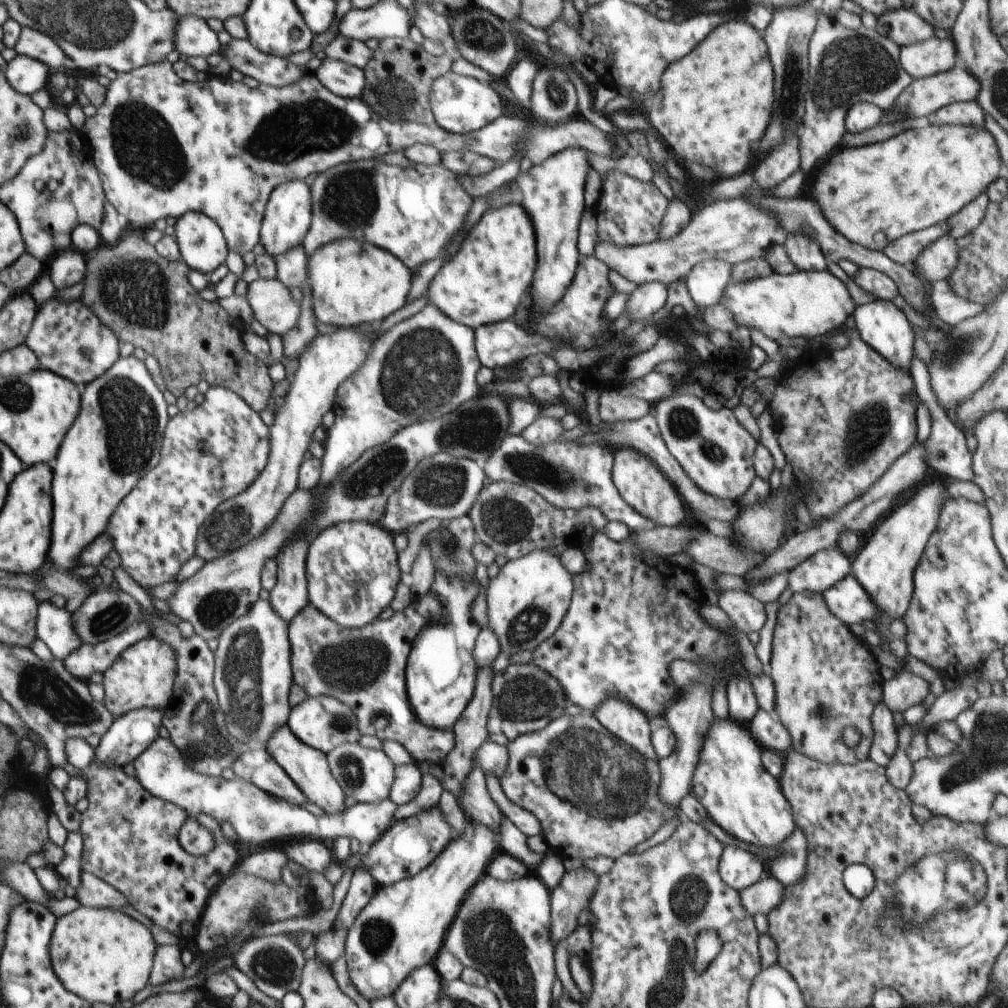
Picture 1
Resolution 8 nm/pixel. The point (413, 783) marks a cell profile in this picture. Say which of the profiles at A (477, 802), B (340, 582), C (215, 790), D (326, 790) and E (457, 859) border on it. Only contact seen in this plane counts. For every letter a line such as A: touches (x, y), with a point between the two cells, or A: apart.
A: apart
B: apart
C: touches (393, 802)
D: apart
E: apart

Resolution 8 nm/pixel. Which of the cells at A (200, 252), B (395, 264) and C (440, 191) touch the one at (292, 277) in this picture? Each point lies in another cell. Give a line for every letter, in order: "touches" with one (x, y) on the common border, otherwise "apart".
A: apart
B: touches (306, 268)
C: touches (304, 251)

